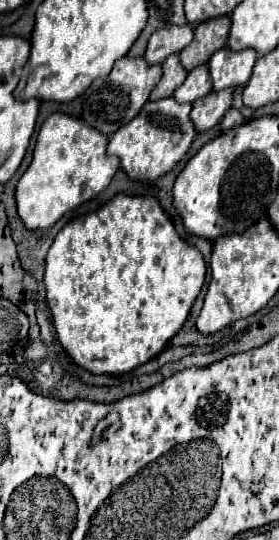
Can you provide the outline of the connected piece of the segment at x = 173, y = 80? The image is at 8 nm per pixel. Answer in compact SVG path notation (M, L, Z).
M177 53L169 55L169 59L165 59L165 63L163 63L163 77L155 85L151 99L157 101L163 97L171 97L175 93L175 89L185 81L185 77L187 77L187 73L185 73L183 65L179 63L179 55Z

